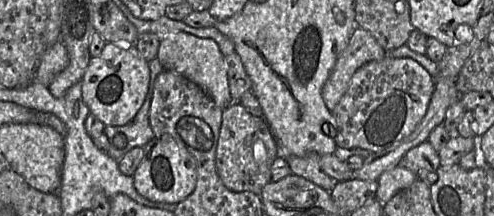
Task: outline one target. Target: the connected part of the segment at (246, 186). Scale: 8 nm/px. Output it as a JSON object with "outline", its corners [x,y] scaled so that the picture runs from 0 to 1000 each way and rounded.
{"outline":[[[470,472],[451,509],[437,690],[437,787],[464,880],[474,889],[506,884],[526,907],[532,866],[551,838],[549,769],[561,727],[563,671],[534,542],[510,532],[486,472]]]}

